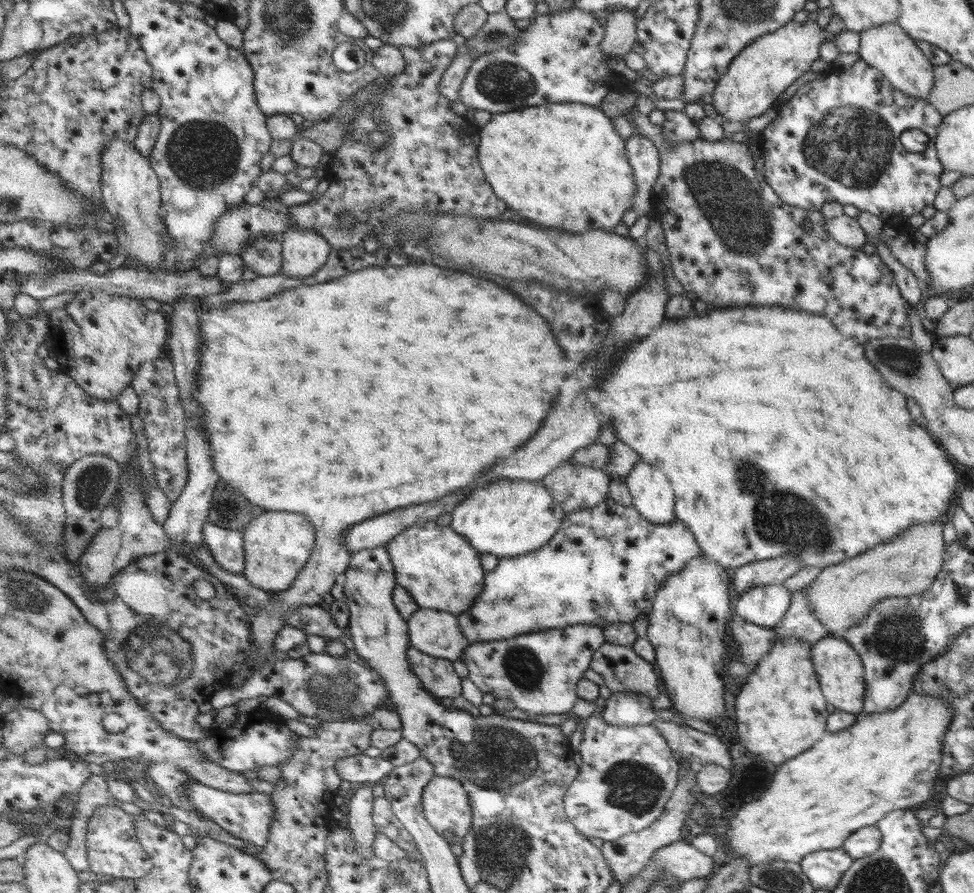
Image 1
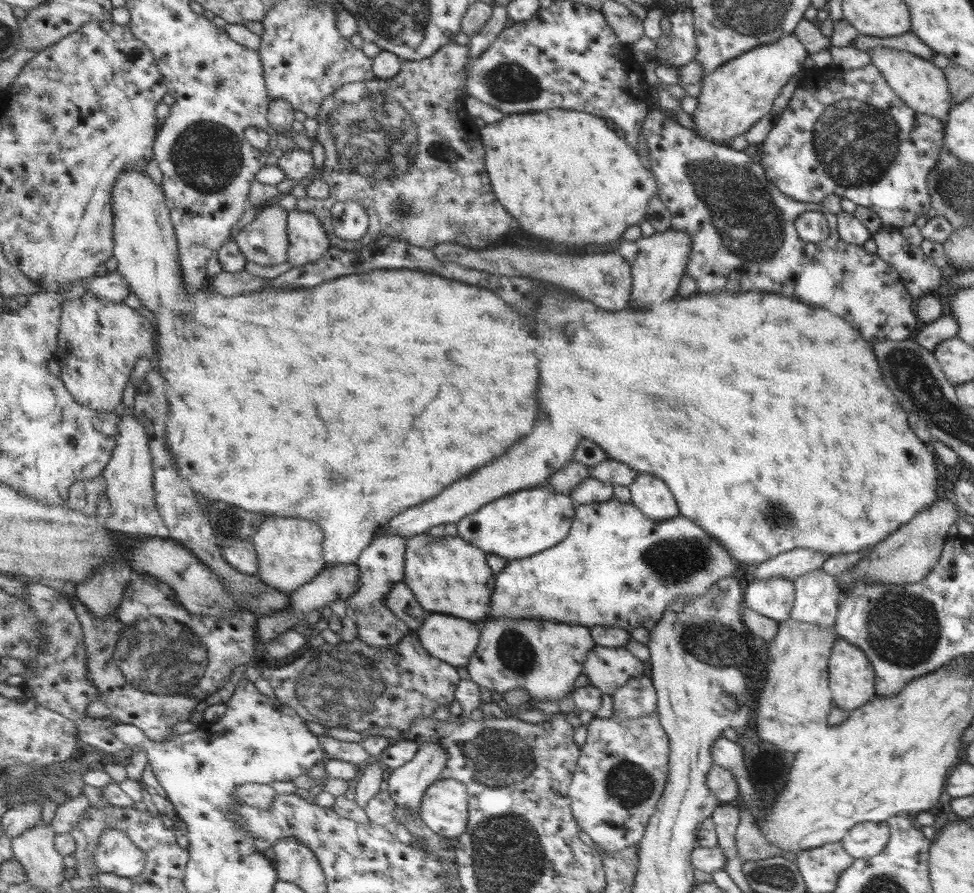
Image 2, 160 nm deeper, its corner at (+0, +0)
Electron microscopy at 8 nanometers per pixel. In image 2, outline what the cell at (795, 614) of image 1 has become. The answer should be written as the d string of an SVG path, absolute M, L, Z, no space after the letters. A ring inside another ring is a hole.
M815 569L792 580L794 601L789 611L793 622L834 626L838 601L841 598L836 577Z

